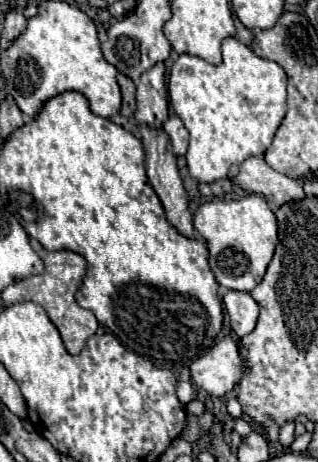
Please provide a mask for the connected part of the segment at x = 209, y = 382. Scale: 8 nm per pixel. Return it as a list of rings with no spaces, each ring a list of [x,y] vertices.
[[[229,336],[215,342],[215,346],[209,352],[193,360],[189,370],[191,380],[197,388],[205,390],[209,396],[219,398],[229,394],[249,372],[241,356],[239,344],[233,342],[233,338]]]

